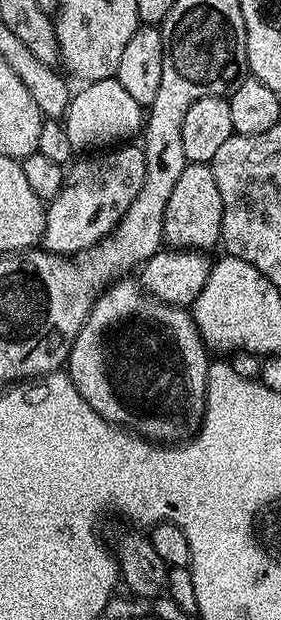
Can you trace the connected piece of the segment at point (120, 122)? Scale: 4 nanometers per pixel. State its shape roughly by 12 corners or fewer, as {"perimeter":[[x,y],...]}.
{"perimeter":[[118,78],[88,82],[63,118],[72,152],[130,142],[144,106]]}

